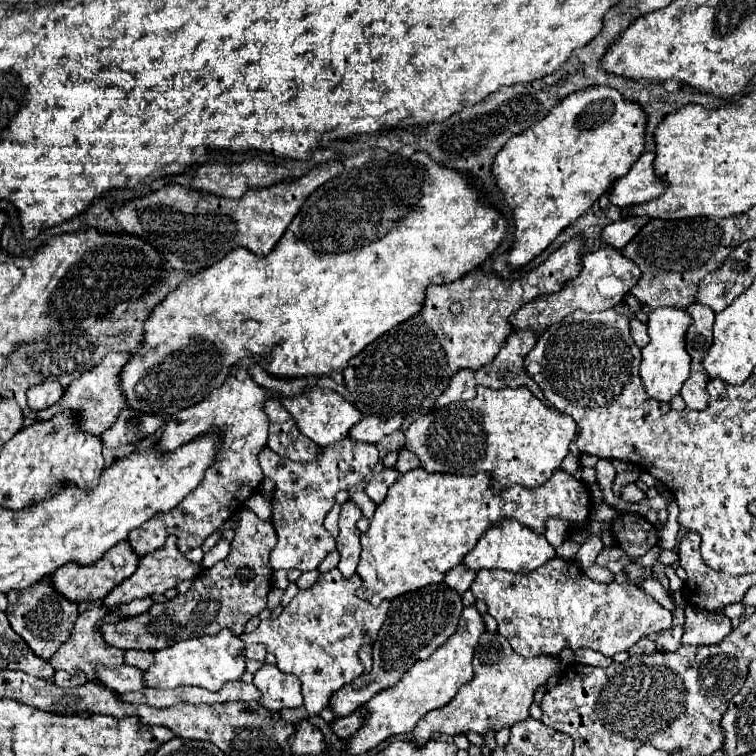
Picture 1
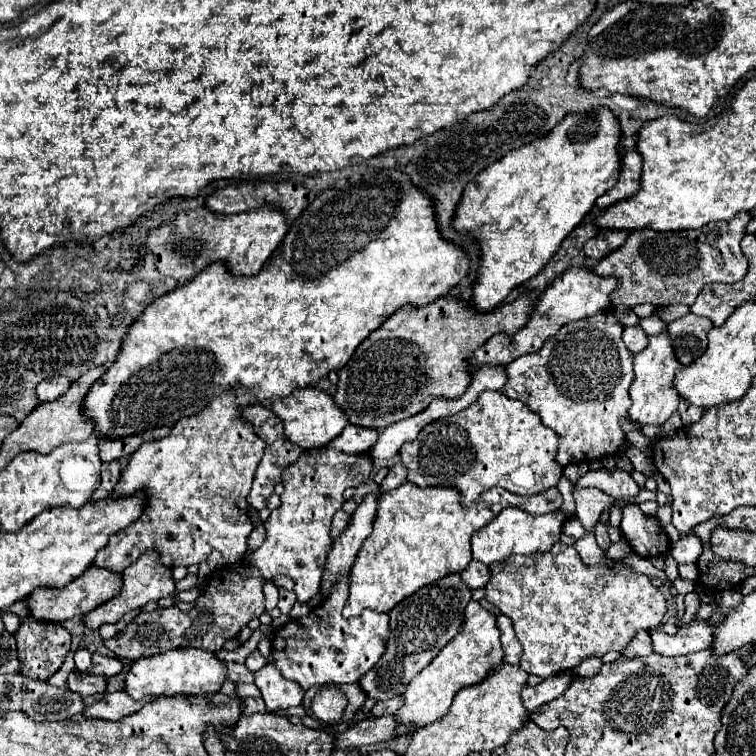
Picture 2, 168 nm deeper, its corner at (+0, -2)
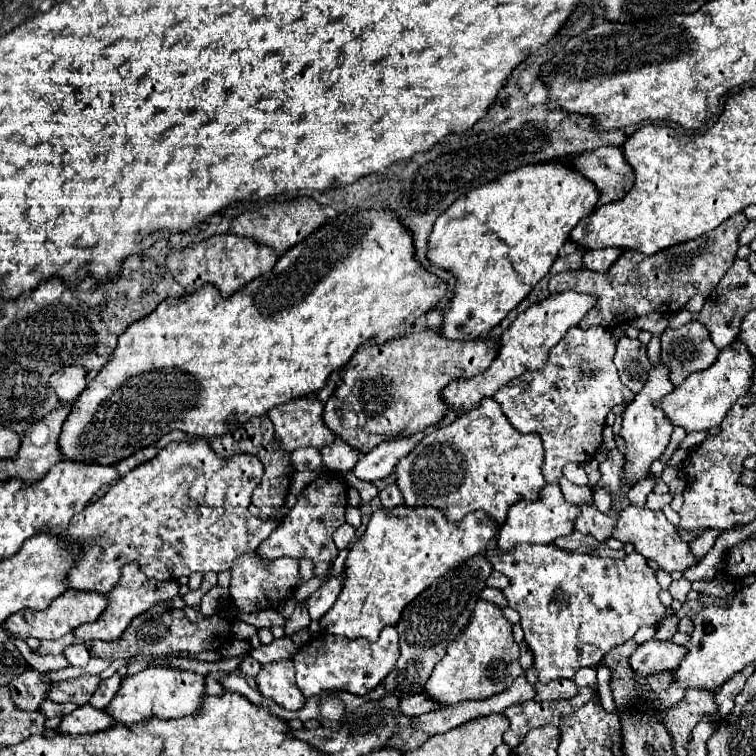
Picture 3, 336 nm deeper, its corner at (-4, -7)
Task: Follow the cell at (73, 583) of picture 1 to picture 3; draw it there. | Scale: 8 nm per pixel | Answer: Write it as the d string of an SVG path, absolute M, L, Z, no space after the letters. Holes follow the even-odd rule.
M65 591L63 595L59 595L57 599L51 601L51 605L43 611L19 611L15 615L11 615L11 619L7 619L5 623L5 631L9 635L13 635L15 639L59 639L65 633L73 631L75 627L83 625L83 623L93 623L101 613L103 607L107 605L105 595L99 593L81 593L81 591Z

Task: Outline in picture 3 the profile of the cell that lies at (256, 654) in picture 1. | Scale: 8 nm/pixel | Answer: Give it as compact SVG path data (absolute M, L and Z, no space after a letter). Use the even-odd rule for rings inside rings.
M251 655L243 657L243 661L241 661L239 667L237 667L237 671L239 671L241 675L245 675L245 677L255 677L255 675L259 673L259 669L261 669L261 663L255 661Z

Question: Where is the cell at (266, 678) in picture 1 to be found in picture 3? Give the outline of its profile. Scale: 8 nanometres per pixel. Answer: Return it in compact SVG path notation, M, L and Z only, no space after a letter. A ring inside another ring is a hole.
M281 659L263 665L255 681L257 689L283 709L299 711L307 701L299 687L295 687L295 667L291 659Z

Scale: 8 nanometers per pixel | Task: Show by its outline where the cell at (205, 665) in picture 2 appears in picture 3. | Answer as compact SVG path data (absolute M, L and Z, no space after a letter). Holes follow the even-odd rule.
M147 667L131 677L125 677L121 681L121 689L115 693L115 697L103 711L111 715L113 723L121 723L125 727L133 723L149 721L153 717L179 719L199 709L199 703L205 695L203 681L205 677L193 671L181 671L181 669L171 669L171 667Z

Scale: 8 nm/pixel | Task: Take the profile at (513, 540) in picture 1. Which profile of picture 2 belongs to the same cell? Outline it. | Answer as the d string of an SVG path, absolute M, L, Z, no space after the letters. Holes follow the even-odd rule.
M505 508L495 520L491 520L483 530L473 534L473 560L479 560L487 566L495 562L505 562L511 558L511 554L543 554L553 548L555 542L559 542L561 536L561 526L563 526L565 516L559 512L551 512L545 516L531 516L519 508Z

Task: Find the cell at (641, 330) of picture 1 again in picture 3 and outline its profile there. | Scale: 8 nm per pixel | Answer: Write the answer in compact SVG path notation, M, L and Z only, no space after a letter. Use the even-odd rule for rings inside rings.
M621 337L617 343L615 359L613 359L621 383L635 393L635 389L641 389L647 381L647 373L651 369L651 363L647 359L647 349L637 341L629 337Z

